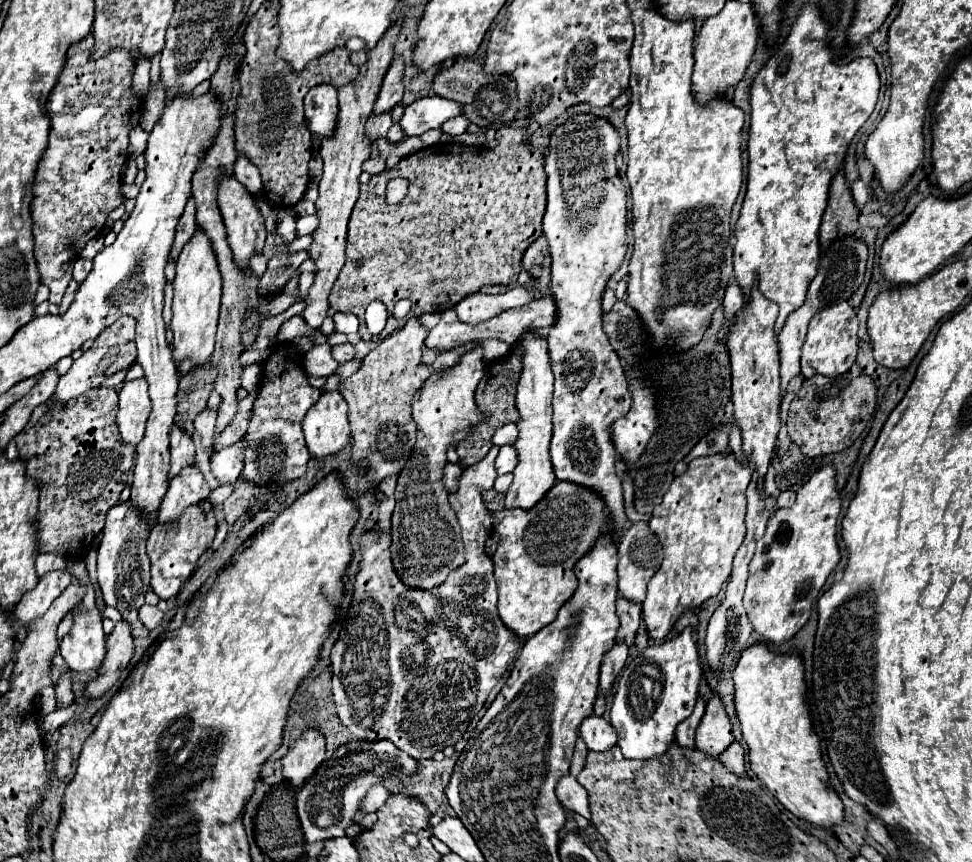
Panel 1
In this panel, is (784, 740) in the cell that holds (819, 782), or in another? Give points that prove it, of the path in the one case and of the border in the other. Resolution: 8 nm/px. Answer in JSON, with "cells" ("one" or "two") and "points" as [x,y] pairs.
{"cells":"one","points":[[798,763]]}

